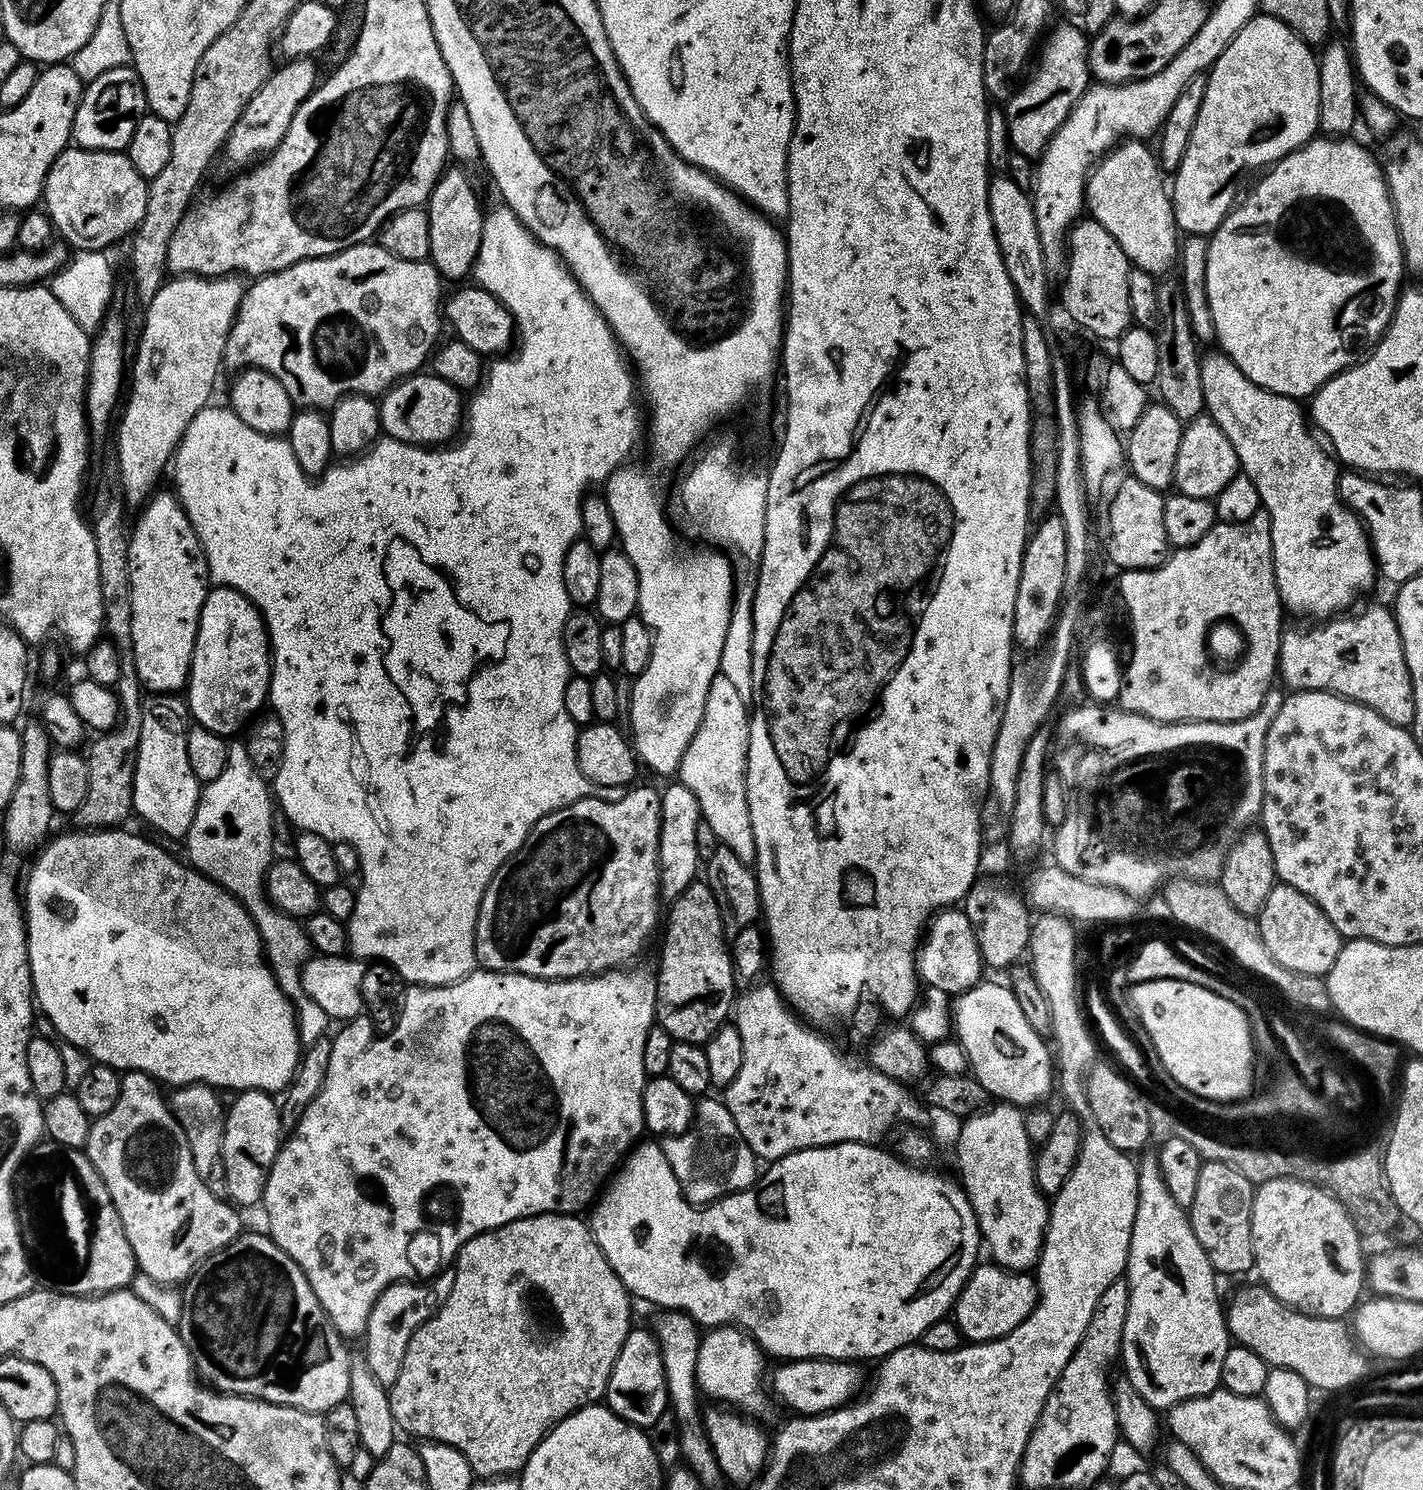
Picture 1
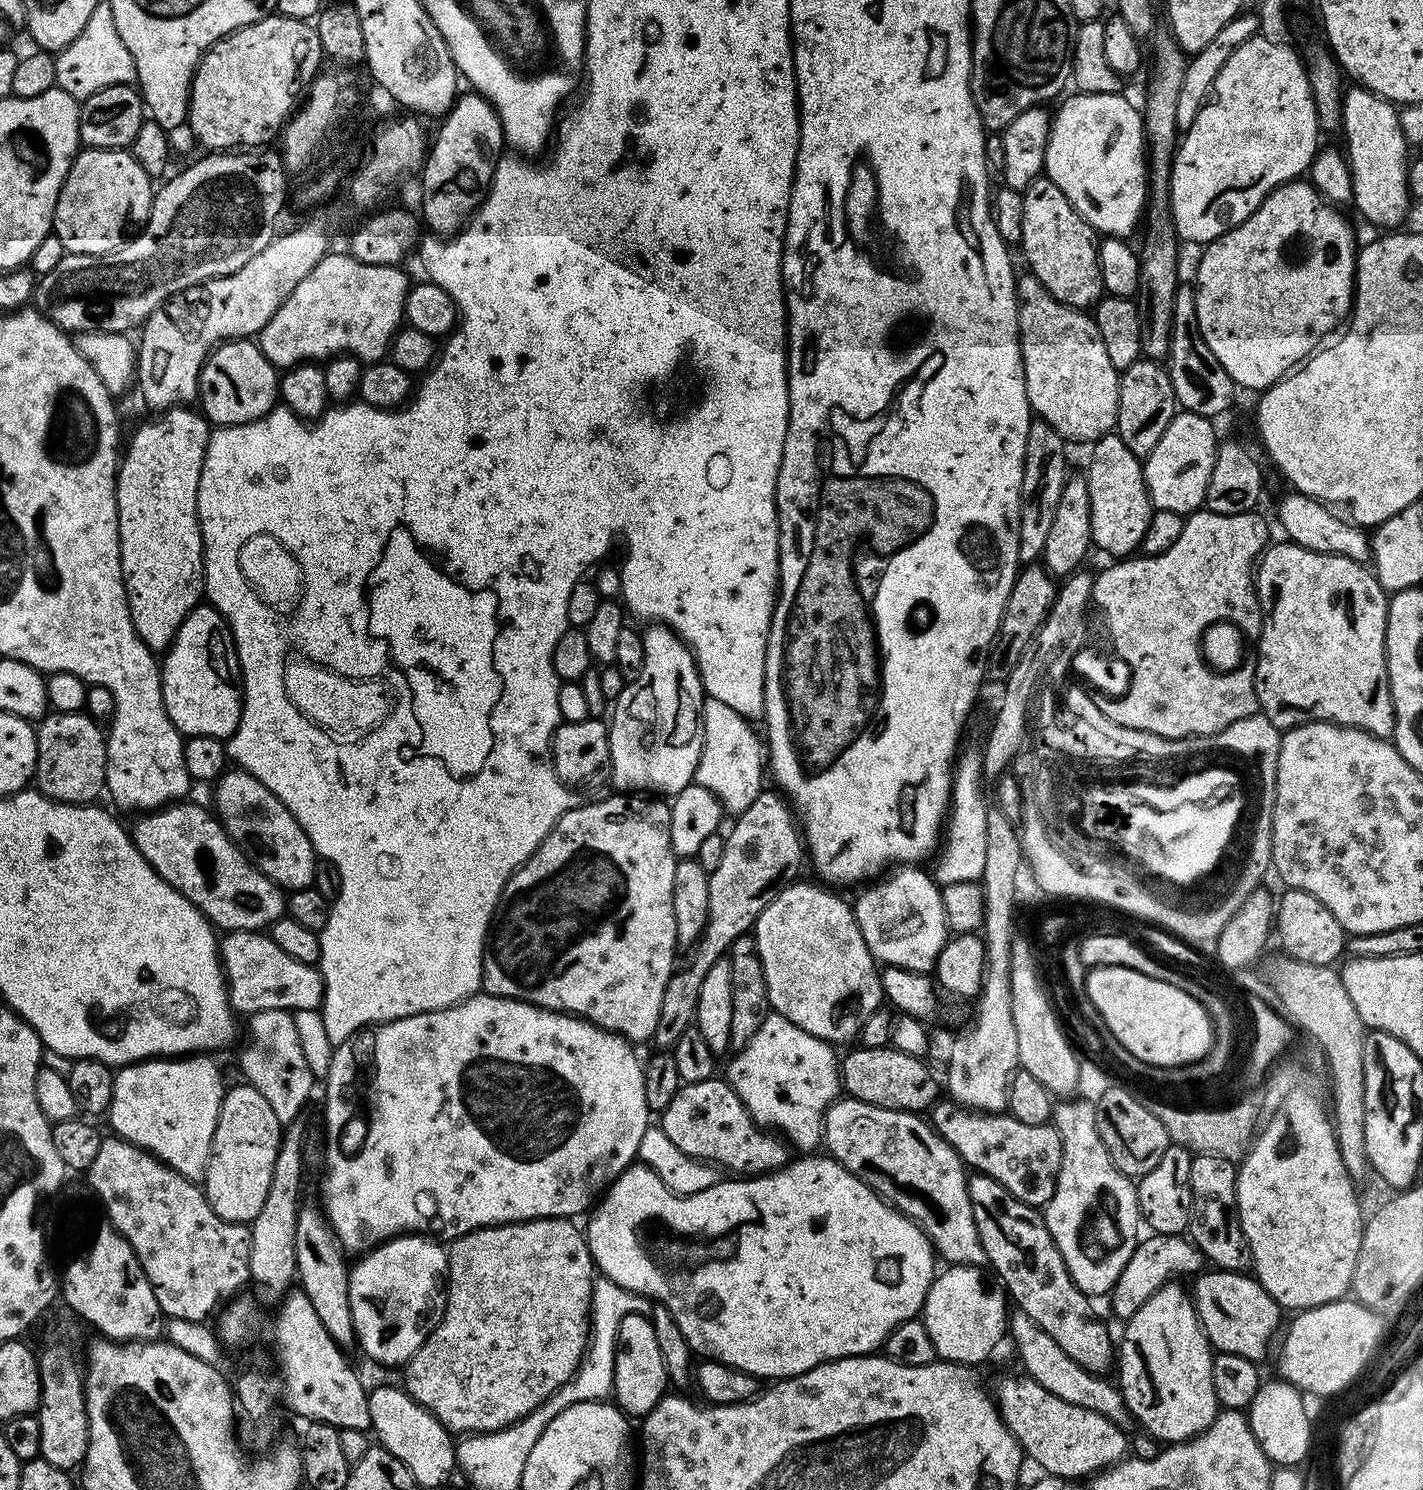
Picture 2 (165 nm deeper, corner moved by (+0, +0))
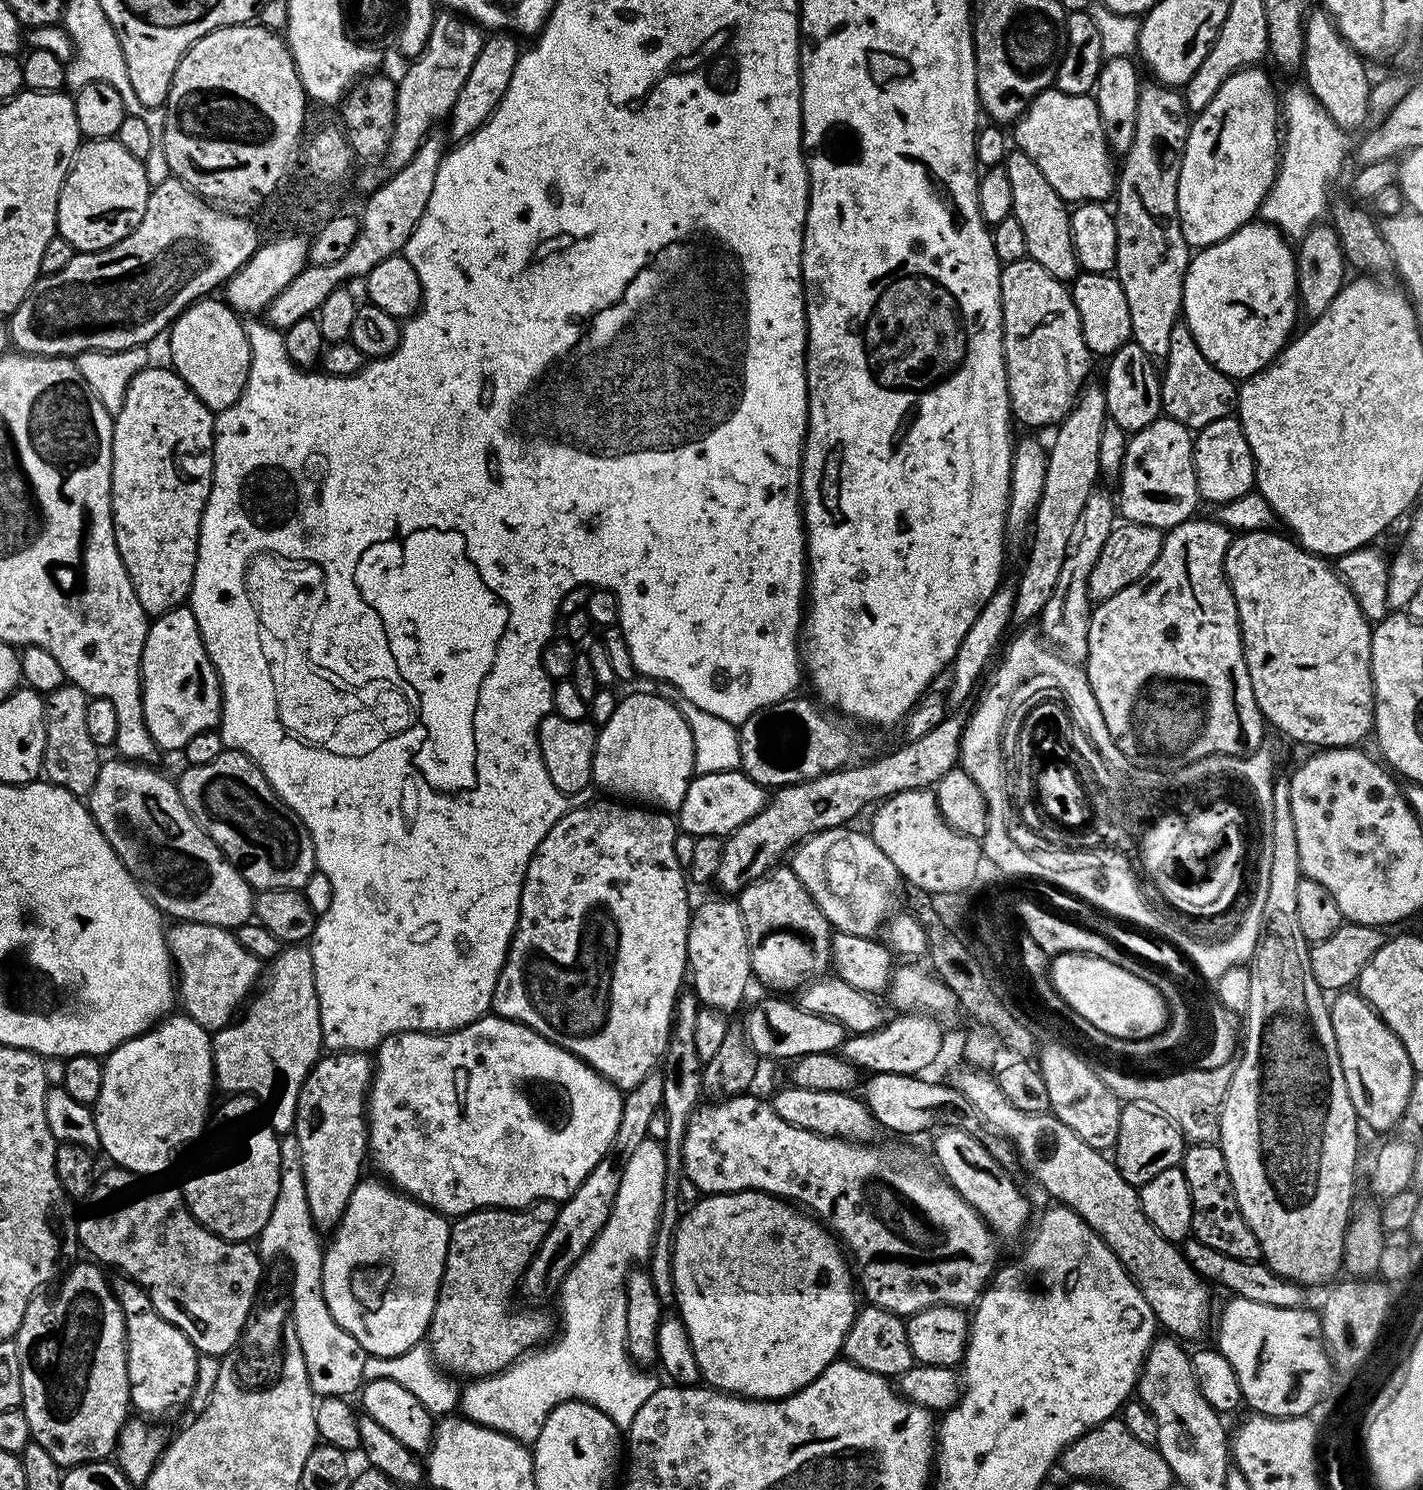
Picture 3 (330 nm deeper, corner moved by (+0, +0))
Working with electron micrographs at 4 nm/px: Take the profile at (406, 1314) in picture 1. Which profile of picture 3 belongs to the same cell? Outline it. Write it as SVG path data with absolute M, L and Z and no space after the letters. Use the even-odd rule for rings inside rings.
M364 1178L356 1185L354 1194L350 1194L350 1202L346 1206L339 1224L331 1233L331 1236L333 1235L332 1241L327 1241L324 1249L324 1265L322 1266L322 1294L326 1298L326 1306L330 1306L330 1314L334 1314L334 1322L338 1322L338 1326L342 1326L342 1330L354 1334L354 1338L358 1338L358 1342L368 1355L397 1356L406 1350L410 1350L415 1344L421 1343L427 1337L428 1328L432 1324L436 1299L440 1293L440 1279L444 1273L450 1220L449 1217L435 1212L433 1208L427 1208L424 1204L419 1204L408 1193L393 1188L391 1183L380 1178L375 1179Z

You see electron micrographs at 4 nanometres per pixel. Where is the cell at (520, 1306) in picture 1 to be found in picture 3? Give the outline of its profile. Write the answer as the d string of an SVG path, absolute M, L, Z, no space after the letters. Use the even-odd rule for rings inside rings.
M538 1200L523 1210L481 1208L451 1225L440 1293L426 1337L432 1356L445 1373L456 1378L492 1376L553 1335L553 1317L551 1320L536 1306L515 1312L512 1295L517 1295L526 1266L546 1238L557 1207L555 1200Z

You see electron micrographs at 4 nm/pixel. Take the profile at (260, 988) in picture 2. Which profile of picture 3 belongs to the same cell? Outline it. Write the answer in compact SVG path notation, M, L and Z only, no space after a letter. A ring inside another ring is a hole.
M176 922L173 925L166 935L178 981L179 1007L184 1007L183 1015L198 1022L209 1034L215 1034L233 1023L238 1009L253 995L262 976L262 962L236 940L235 931L213 924Z

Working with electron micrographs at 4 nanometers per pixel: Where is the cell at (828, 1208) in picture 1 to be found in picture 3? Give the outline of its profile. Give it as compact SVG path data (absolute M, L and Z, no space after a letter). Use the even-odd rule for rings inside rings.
M765 1192L705 1195L689 1212L685 1211L681 1215L676 1230L676 1241L672 1246L672 1273L676 1287L674 1304L675 1307L680 1307L678 1315L688 1331L701 1381L707 1387L715 1388L717 1392L726 1392L749 1400L781 1400L810 1386L810 1382L814 1382L814 1378L818 1378L818 1374L822 1374L822 1370L826 1370L826 1366L830 1366L833 1360L841 1355L844 1339L858 1311L858 1303L856 1304L858 1288L854 1283L854 1272L846 1259L846 1252L840 1241L824 1227L819 1219L798 1210L797 1205L781 1200L778 1196L767 1196Z

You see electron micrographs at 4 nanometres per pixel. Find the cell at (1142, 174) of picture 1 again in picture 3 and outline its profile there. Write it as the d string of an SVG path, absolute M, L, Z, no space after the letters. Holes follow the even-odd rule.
M1039 92L1031 97L1014 128L1015 147L1037 164L1046 182L1064 202L1104 202L1115 193L1118 172L1114 164L1112 168L1114 152L1104 136L1098 106L1091 95Z

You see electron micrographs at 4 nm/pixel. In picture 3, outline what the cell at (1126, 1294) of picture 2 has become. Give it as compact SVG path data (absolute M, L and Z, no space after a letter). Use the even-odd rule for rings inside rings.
M1195 1238L1183 1241L1182 1251L1188 1263L1205 1282L1211 1282L1213 1285L1221 1284L1222 1287L1229 1288L1233 1297L1241 1296L1250 1302L1262 1302L1266 1306L1279 1308L1305 1307L1305 1289L1295 1284L1293 1280L1284 1280L1278 1274L1274 1274L1274 1270L1270 1270L1267 1264L1260 1260L1230 1258L1230 1254L1222 1254L1222 1250L1213 1250L1211 1246L1206 1246Z

